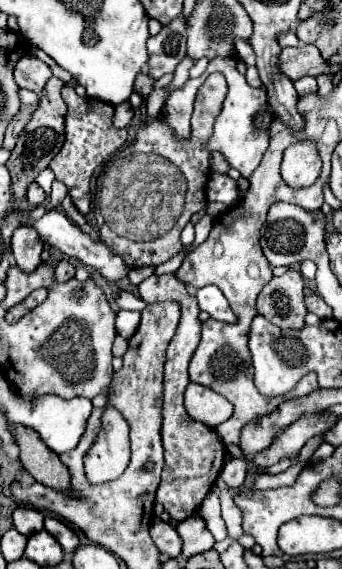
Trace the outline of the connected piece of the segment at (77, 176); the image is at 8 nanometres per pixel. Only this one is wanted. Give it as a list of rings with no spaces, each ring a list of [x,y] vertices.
[[[65,85],[61,89],[61,95],[67,103],[67,115],[65,115],[65,143],[61,151],[53,157],[51,169],[59,181],[63,181],[69,189],[69,195],[73,199],[73,205],[87,215],[91,209],[91,175],[93,171],[109,157],[113,155],[127,139],[127,129],[117,129],[111,123],[113,107],[105,101],[97,101],[93,97],[79,97],[71,85]]]

